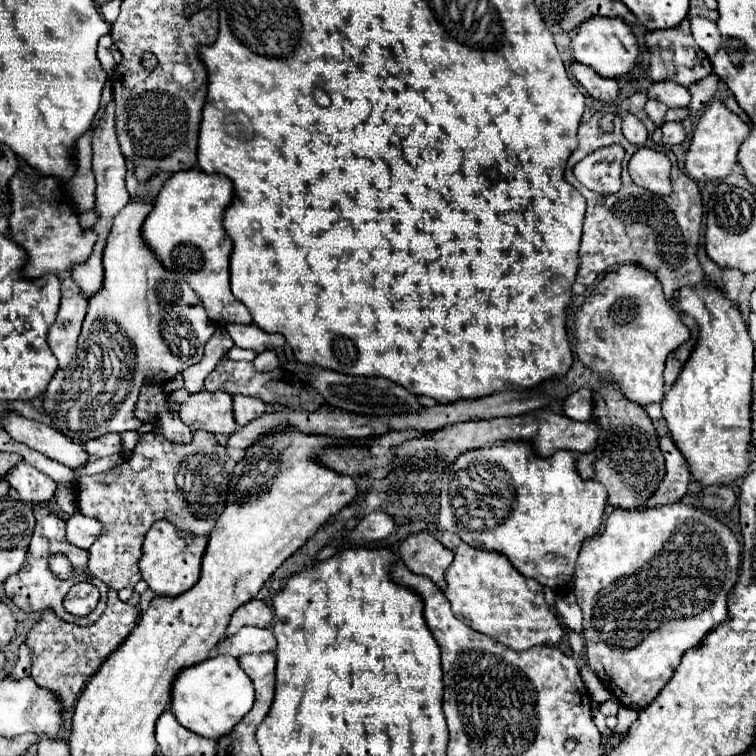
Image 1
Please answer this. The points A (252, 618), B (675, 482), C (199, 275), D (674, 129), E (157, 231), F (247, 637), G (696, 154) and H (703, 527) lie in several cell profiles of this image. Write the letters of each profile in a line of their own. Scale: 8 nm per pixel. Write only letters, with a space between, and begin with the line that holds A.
A
B
C E
D
F
G
H

